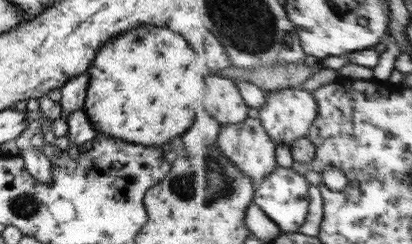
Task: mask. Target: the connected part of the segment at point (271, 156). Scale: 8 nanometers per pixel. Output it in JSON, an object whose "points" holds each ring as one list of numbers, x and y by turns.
{"points":[[246,119,240,123,233,123,221,129,218,145,221,150,234,162,243,172,246,172,256,184,260,185,279,166,278,145,268,133,263,119]]}

